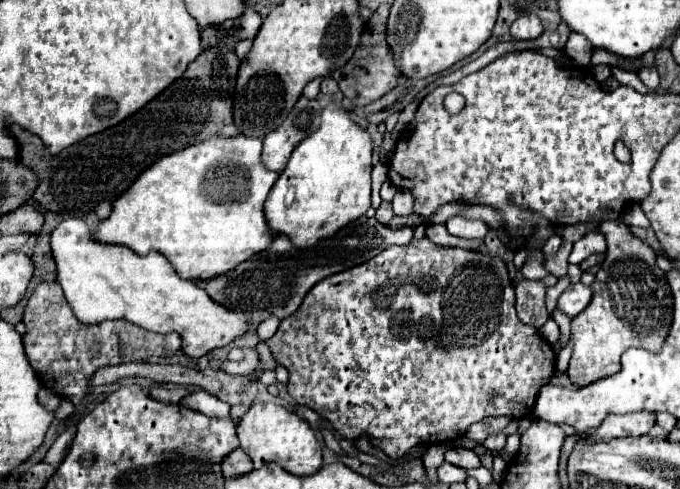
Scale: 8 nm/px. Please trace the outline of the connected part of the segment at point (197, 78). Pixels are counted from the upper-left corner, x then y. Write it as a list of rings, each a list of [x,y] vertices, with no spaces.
[[[217,47],[217,51],[203,51],[179,79],[143,109],[129,115],[119,125],[67,147],[59,155],[51,155],[37,135],[19,125],[5,125],[9,135],[17,141],[19,161],[31,167],[39,177],[33,199],[47,211],[73,217],[91,213],[101,201],[113,203],[155,161],[203,139],[217,137],[225,125],[233,123],[233,89],[237,71],[239,59],[235,51],[221,51],[221,47]]]

